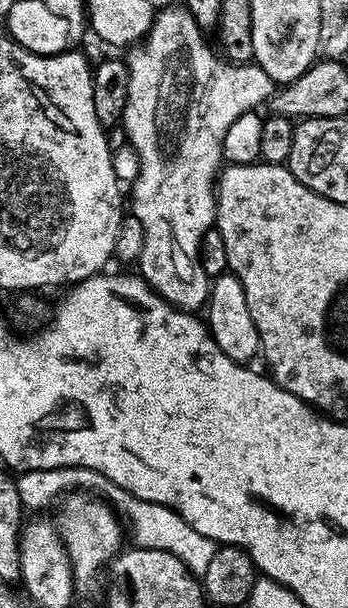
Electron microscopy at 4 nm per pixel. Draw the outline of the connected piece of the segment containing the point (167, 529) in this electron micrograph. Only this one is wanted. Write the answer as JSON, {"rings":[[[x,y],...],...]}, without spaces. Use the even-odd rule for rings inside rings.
{"rings":[[[84,466],[22,471],[17,478],[17,492],[21,496],[21,504],[28,511],[43,510],[50,502],[58,503],[72,492],[86,492],[88,495],[98,496],[114,507],[129,531],[130,541],[132,538],[135,541],[132,543],[138,549],[160,550],[172,554],[196,576],[201,576],[205,568],[209,568],[213,552],[217,549],[216,542],[209,540],[209,536],[201,536],[197,528],[185,524],[185,520],[181,520],[181,516],[177,516],[177,512],[173,512],[169,507],[135,498],[105,476],[101,476],[101,472],[93,472]]]}

